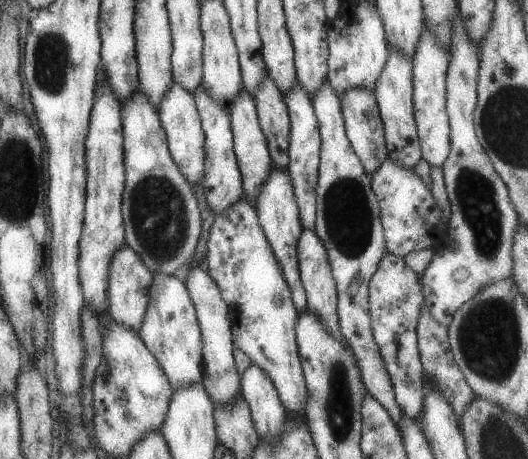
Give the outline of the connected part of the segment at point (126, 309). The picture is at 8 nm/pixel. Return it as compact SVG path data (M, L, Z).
M127 244L120 247L112 255L108 265L105 294L108 318L137 332L146 310L151 282L152 274L143 265L141 258Z

